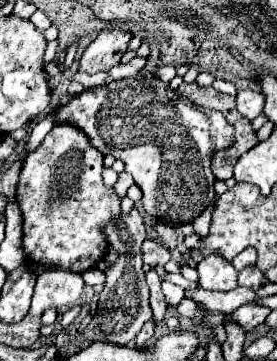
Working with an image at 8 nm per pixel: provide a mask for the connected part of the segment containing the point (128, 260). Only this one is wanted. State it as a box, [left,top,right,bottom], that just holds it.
[84,207,152,345]

